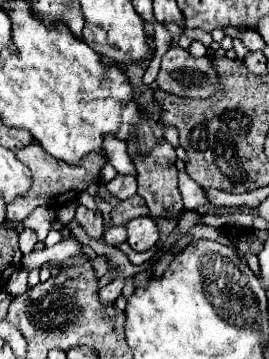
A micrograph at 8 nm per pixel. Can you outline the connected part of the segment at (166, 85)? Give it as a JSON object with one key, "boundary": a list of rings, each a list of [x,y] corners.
{"boundary":[[[180,46],[168,48],[162,56],[156,84],[160,90],[184,98],[212,96],[212,92],[220,86],[216,84],[216,72],[212,72],[210,58],[194,58]]]}

